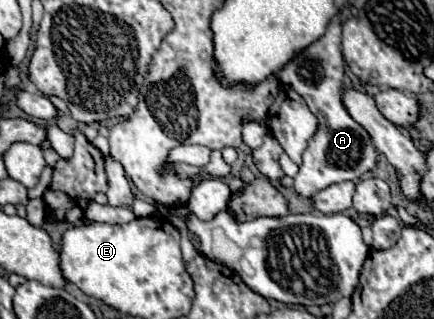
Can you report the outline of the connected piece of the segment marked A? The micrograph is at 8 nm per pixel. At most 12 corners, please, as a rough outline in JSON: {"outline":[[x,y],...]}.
{"outline":[[341,23],[279,73],[317,117],[295,191],[377,167],[371,135],[343,109]]}

